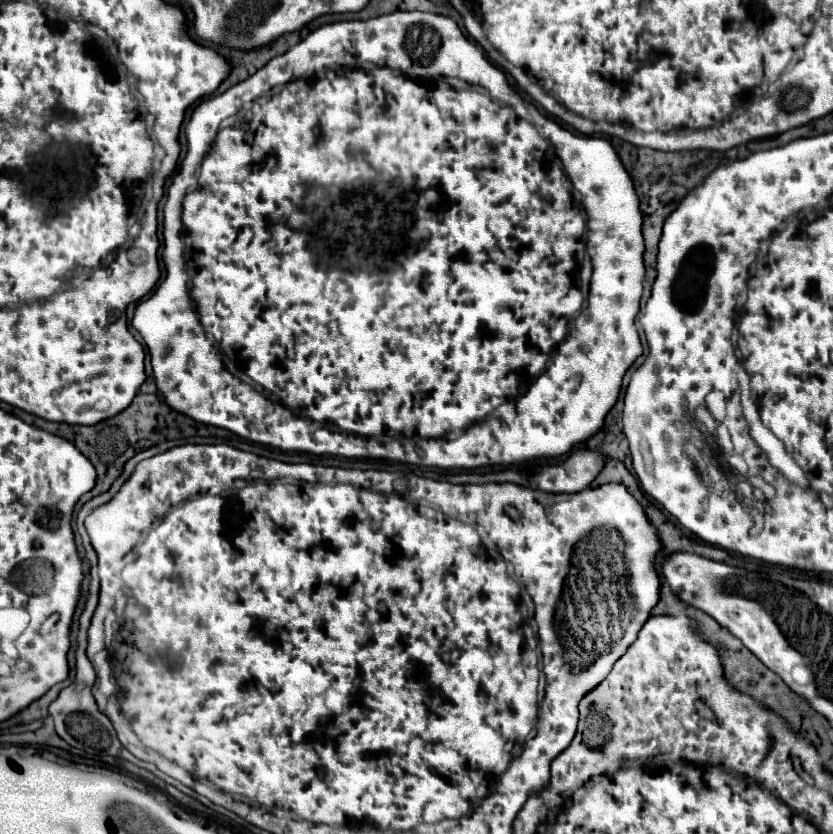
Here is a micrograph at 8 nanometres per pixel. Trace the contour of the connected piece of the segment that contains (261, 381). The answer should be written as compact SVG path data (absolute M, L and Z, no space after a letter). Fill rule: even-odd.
M396 11L396 13L390 13L390 15L382 15L382 17L374 17L374 19L366 19L366 21L338 21L338 23L328 23L328 25L322 25L322 27L318 27L318 29L314 29L314 31L312 31L312 33L310 33L310 35L308 35L308 37L306 37L306 39L302 39L302 41L300 41L300 43L298 43L298 45L294 45L294 47L292 47L292 49L288 49L288 51L286 51L286 53L284 53L284 55L278 55L278 57L274 57L274 59L272 59L272 61L268 61L268 65L264 65L264 67L262 67L262 69L258 69L258 71L256 71L256 73L254 73L254 75L252 75L252 77L248 77L248 79L246 79L246 81L240 81L240 83L236 83L236 85L234 85L234 87L230 87L230 89L228 89L228 91L226 91L226 93L222 93L222 95L216 95L216 97L210 97L210 99L206 99L206 101L202 101L202 103L200 103L200 105L198 105L198 107L196 107L196 109L194 109L194 113L192 113L192 117L190 117L190 121L188 121L188 125L186 125L186 141L188 141L188 155L186 155L186 159L184 159L184 161L182 161L182 165L180 165L180 171L178 171L178 175L176 175L176 177L174 177L174 179L172 179L172 183L170 183L170 187L168 187L168 197L166 197L166 205L164 205L164 229L162 229L162 235L164 235L164 251L162 251L162 261L164 261L164 267L166 267L166 279L164 279L164 281L162 281L162 283L160 283L160 285L158 285L158 289L156 289L156 291L154 291L154 293L152 293L152 295L150 295L150 299L146 299L146 301L142 301L142 303L138 303L138 305L136 305L136 311L134 311L134 319L132 319L132 327L134 327L134 329L136 329L136 331L138 331L138 333L140 333L140 335L142 335L142 339L144 339L144 343L146 343L146 347L148 347L148 352L149 352L149 354L150 354L150 356L151 356L151 365L152 365L152 369L153 369L153 378L154 378L154 381L155 381L155 384L156 384L156 387L158 387L158 393L160 393L160 395L162 395L162 397L164 397L164 401L166 401L166 405L168 405L168 407L172 407L172 409L176 409L176 411L178 411L178 413L184 413L184 415L188 415L188 417L192 417L192 419L194 419L194 421L198 421L198 423L204 423L204 425L214 425L214 427L222 427L222 429L228 429L228 431L232 431L232 433L236 433L236 435L238 435L238 437L242 437L242 439L248 439L248 441L250 441L250 442L252 442L252 443L256 443L256 444L259 444L259 445L263 445L263 446L268 446L268 447L270 447L270 448L271 448L271 447L272 447L272 449L277 449L277 450L280 450L280 451L282 451L282 452L296 452L296 453L312 453L312 455L317 455L317 456L324 456L324 455L331 455L331 456L338 456L338 457L346 457L346 459L388 459L388 461L396 461L396 463L410 463L410 465L422 465L422 467L438 467L438 469L478 469L478 467L490 467L490 465L520 465L520 463L528 463L528 461L534 461L534 459L552 459L552 457L562 457L562 455L568 455L568 453L570 453L570 451L572 451L572 449L574 449L574 447L576 447L576 445L580 445L580 443L584 443L584 441L586 441L586 439L584 439L584 437L592 437L592 435L596 435L596 431L600 431L600 429L602 429L602 425L604 425L604 419L606 419L606 415L608 415L608 411L610 411L610 409L612 409L612 407L614 407L614 403L616 403L616 401L618 401L618 395L620 395L620 389L622 389L622 379L624 379L624 373L626 373L626 371L628 371L628 369L630 369L630 365L632 365L632 363L634 363L634 361L636 361L636 359L638 359L638 357L640 357L640 355L642 355L642 345L640 345L640 337L638 337L638 331L636 331L636 325L634 325L634 319L636 319L636 315L638 315L638 311L640 311L640 299L642 299L642 293L644 293L644 285L642 285L642 281L644 281L644 273L646 273L646 269L644 269L644 237L642 237L642 215L640 215L640 201L638 201L638 195L636 195L636 191L634 191L634 183L632 183L632 179L630 179L630 175L628 175L628 171L626 171L626 169L624 169L624 165L622 165L622 163L620 163L620 157L618 157L618 155L616 155L616 151L614 151L614 147L612 147L612 145L610 145L610 141L606 141L606 139L600 139L600 137L586 137L586 135L578 135L578 133L572 133L572 131L568 131L568 129L564 129L564 127L560 127L560 125L558 125L558 123L556 123L556 121L552 121L552 119L546 119L546 117L544 117L544 115L540 115L540 113L538 113L538 109L536 109L536 107L534 107L534 105L528 105L528 103L524 103L524 101L522 101L522 99L520 99L520 97L518 97L518 93L514 93L514 89L512 89L512 87L510 87L510 85L508 85L508 81L506 81L506 75L504 75L504 73L502 73L502 71L500 71L500 69L498 69L498 67L494 67L494 65L492 65L492 63L490 63L490 61L488 61L488 59L486 59L486 55L484 55L484 51L482 51L482 49L480 49L480 47L478 47L478 45L476 45L476 43L472 43L472 41L468 41L468 39L466 39L466 37L464 37L464 35L462 35L462 31L460 31L460 27L458 27L458 25L456 25L456 21L454 21L454 19L450 19L450 17L442 17L442 15L434 15L434 13L420 13L420 11ZM400 71L410 71L410 75L414 75L414 77L437 77L437 78L431 78L431 79L412 79L412 77L408 77L408 75L404 75L404 73L400 73ZM441 77L447 77L447 78L456 78L456 79L459 79L459 80L461 80L461 81L463 81L463 82L465 82L465 81L466 81L466 83L470 83L470 85L480 85L480 87L484 87L484 89L488 89L488 93L490 93L490 97L492 97L492 99L490 99L490 97L488 97L488 95L484 95L484 93L478 93L478 91L472 91L472 89L454 89L454 87L450 87L450 85L448 85L448 83L446 83L446 81L442 81L442 79L443 79L443 78L441 78ZM520 105L526 105L526 109L528 109L528 117L526 117L526 119L528 119L528 121L532 121L532 123L534 123L534 125L536 125L536 127L532 127L532 123L528 123L528 121L526 121L526 119L520 119L520 117L518 117L518 115L516 115L516 113L514 113L514 111L512 111L512 109L514 109L514 107L520 107ZM546 137L548 137L548 141L550 141L550 143L552 143L552 145L554 145L554 149L556 149L556 151L558 151L558 159L560 159L560 161L562 161L562 163L564 163L564 171L566 171L566 175L568 175L568 177L566 177L566 175L564 175L564 171L562 171L562 167L560 167L560 165L558 165L558 161L556 161L556 157L554 157L554 153L552 153L552 149L550 149L550 143L548 143L548 141L546 141ZM572 185L574 185L574 187L576 187L576 191L578 191L578 193L580 193L580 203L579 203L579 202L577 202L577 201L575 201L575 200L574 200L574 199L572 199ZM180 211L182 211L182 223L184 223L184 241L182 241L182 239L180 239L180 235L182 235L182 223L180 223ZM583 211L586 211L586 215L588 215L588 231L587 231L587 232L586 232L586 234L587 234L587 243L586 243L586 239L584 239L584 231L586 231L586 215L584 215L584 213L583 213ZM586 248L587 248L587 252L588 252L588 254L589 254L589 255L590 255L590 259L591 259L591 263L592 263L592 267L593 267L593 273L592 273L592 283L590 283L590 285L589 285L589 293L588 293L588 305L586 305L586 309L584 309L584 311L580 311L580 307L582 307L582 301L584 301L584 297L582 297L582 291L580 291L580 287L578 287L578 283L580 283L580 261L578 261L578 255L580 255L580 253L584 253L584 249L586 249ZM188 275L190 275L190 279L192 279L192 297L190 297L190 291L188 291ZM200 323L202 323L202 327L204 327L204 329L206 329L206 331L208 331L208 333L210 333L210 335L212 335L212 337L214 337L214 339L216 339L216 343L218 343L218 347L220 347L220 351L222 351L222 353L224 353L224 355L238 355L238 357L240 357L240 359L242 359L242 363L244 363L244 365L242 365L242 371L244 371L244 373L246 373L246 375L248 375L248 377L250 377L250 379L252 379L252 381L254 381L254 383L256 383L256 385L248 385L248 383L240 383L240 379L238 379L238 377L234 377L234 375L232 375L232 373L228 373L228 371L226 371L226 367L224 367L224 363L222 363L222 359L220 359L220 355L218 355L218 351L216 351L216 347L214 347L214 343L212 343L212 341L208 341L208 337L206 337L206 335L204 335L204 329L202 329L202 327L200 327ZM508 399L516 399L516 401L515 401L515 408L516 408L516 413L514 413L514 415L504 415L504 417L502 417L502 419L500 419L500 417L490 417L490 419L486 419L486 421L484 421L484 417L486 417L486 415L490 415L490 413L492 413L492 411L494 411L494 409L498 409L498 407L500 407L500 405L502 405L502 403L506 403L506 401L508 401ZM450 431L464 431L464 433L462 433L462 435L460 435L460 437L458 437L458 439L454 439L454 441L450 441L450 439L444 439L444 435L446 435L446 433L450 433Z

